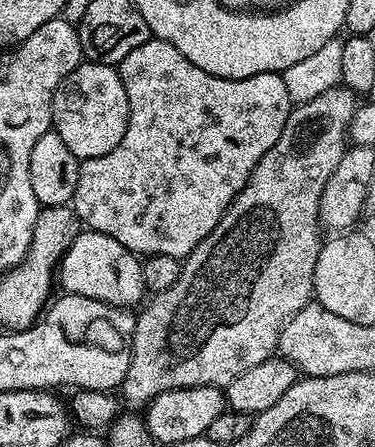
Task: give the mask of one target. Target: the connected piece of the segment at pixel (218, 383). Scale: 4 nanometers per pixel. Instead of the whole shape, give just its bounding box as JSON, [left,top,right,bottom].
[120,84,355,408]

